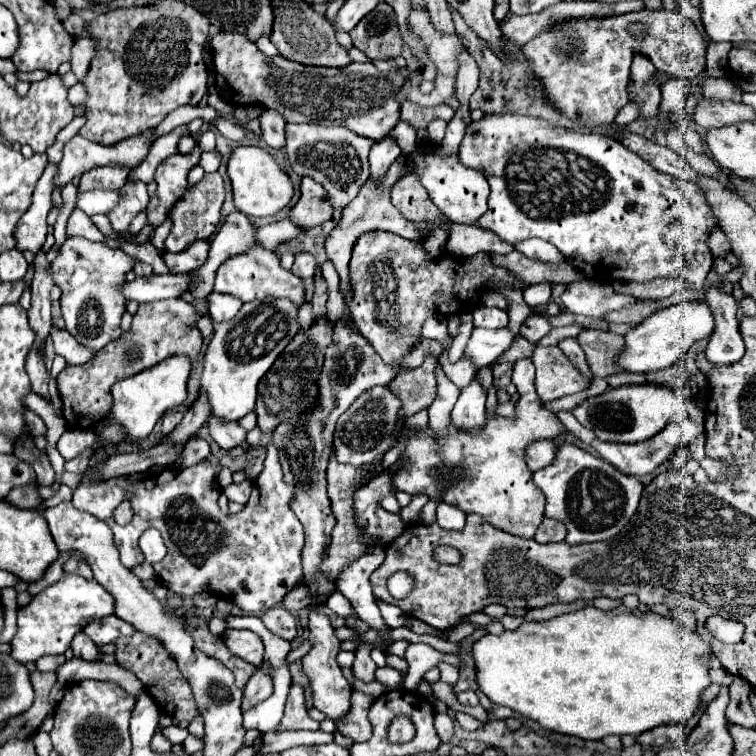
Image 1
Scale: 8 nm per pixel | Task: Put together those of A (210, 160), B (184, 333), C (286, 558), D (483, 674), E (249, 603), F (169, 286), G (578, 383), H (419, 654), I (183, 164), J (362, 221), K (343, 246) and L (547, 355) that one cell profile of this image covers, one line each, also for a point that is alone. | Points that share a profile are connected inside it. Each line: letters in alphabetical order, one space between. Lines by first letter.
A
B
C E
D
F
G L
H
I
J K

